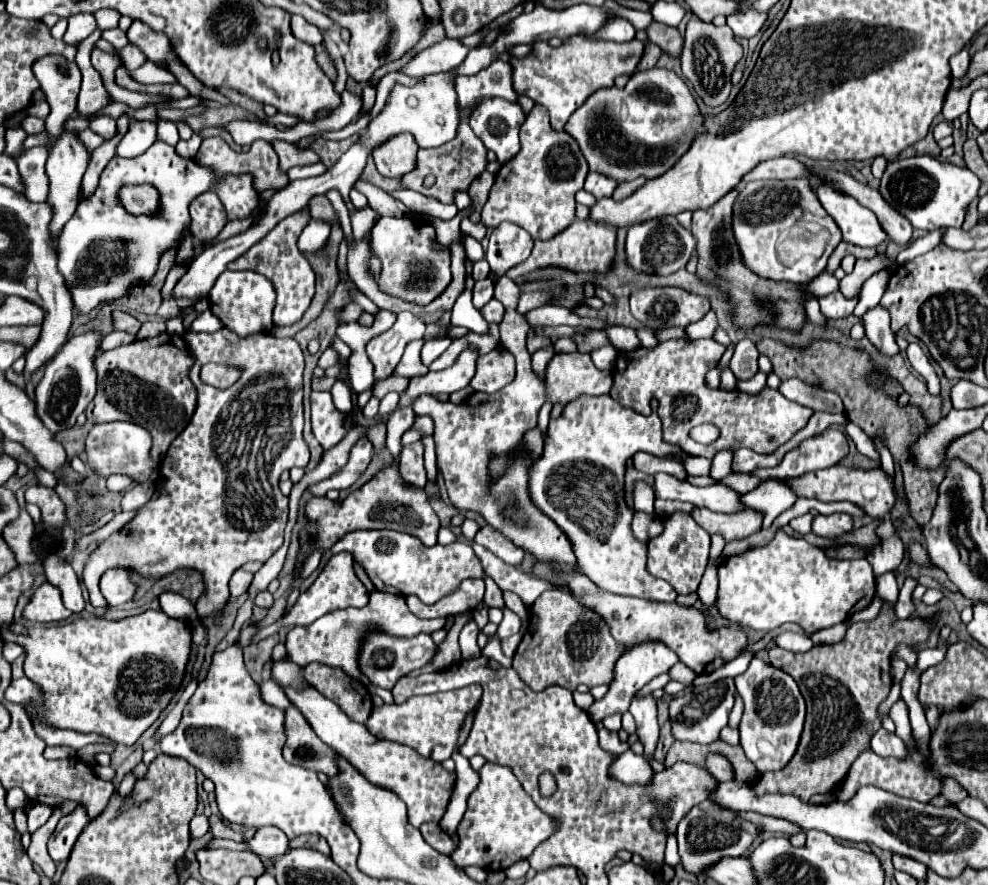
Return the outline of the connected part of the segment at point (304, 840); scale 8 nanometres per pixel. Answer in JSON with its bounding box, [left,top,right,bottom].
[289,834,331,856]

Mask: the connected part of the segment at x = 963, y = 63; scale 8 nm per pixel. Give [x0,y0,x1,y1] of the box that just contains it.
[951,50,971,79]

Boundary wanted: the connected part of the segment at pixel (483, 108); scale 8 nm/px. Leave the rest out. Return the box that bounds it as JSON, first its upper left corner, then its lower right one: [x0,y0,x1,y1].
[469,98,525,164]

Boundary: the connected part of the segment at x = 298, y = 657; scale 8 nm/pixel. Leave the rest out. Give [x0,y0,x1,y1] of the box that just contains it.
[285,592,446,685]

